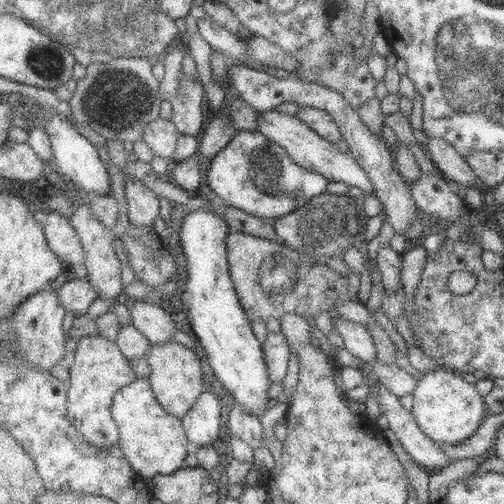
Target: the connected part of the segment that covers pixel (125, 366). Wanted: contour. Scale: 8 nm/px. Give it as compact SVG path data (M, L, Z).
M100 335L82 336L77 342L78 347L71 361L71 390L70 413L68 413L75 423L75 426L83 433L84 438L89 443L101 449L110 450L119 442L119 427L116 424L114 416L111 414L111 407L114 405L116 392L137 380L134 368L131 366L131 360L128 359L119 350L114 341L104 338Z

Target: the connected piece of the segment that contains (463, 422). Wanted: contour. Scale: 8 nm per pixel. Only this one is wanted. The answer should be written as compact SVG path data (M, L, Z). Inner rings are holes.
M440 369L425 371L424 378L418 380L414 390L414 406L411 412L422 432L434 442L458 446L472 436L483 423L487 412L484 398L475 384L470 384L460 373Z

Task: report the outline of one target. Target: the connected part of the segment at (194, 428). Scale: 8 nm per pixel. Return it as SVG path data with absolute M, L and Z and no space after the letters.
M205 386L204 393L181 420L185 435L194 446L208 446L218 441L218 432L222 424L220 402L222 400L216 398L216 394L212 393L212 388L210 391Z

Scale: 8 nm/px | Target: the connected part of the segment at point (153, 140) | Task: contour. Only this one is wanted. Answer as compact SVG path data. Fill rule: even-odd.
M157 118L144 127L142 139L149 144L156 156L167 159L174 164L175 154L178 148L179 133L171 120Z

